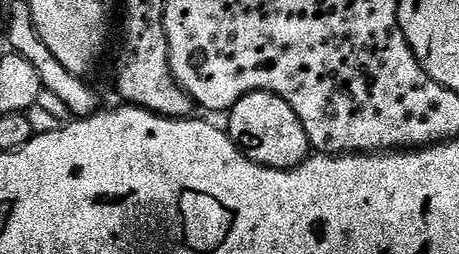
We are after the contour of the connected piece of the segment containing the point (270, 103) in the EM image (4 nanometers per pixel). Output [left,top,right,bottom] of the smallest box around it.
[226,92,310,168]

